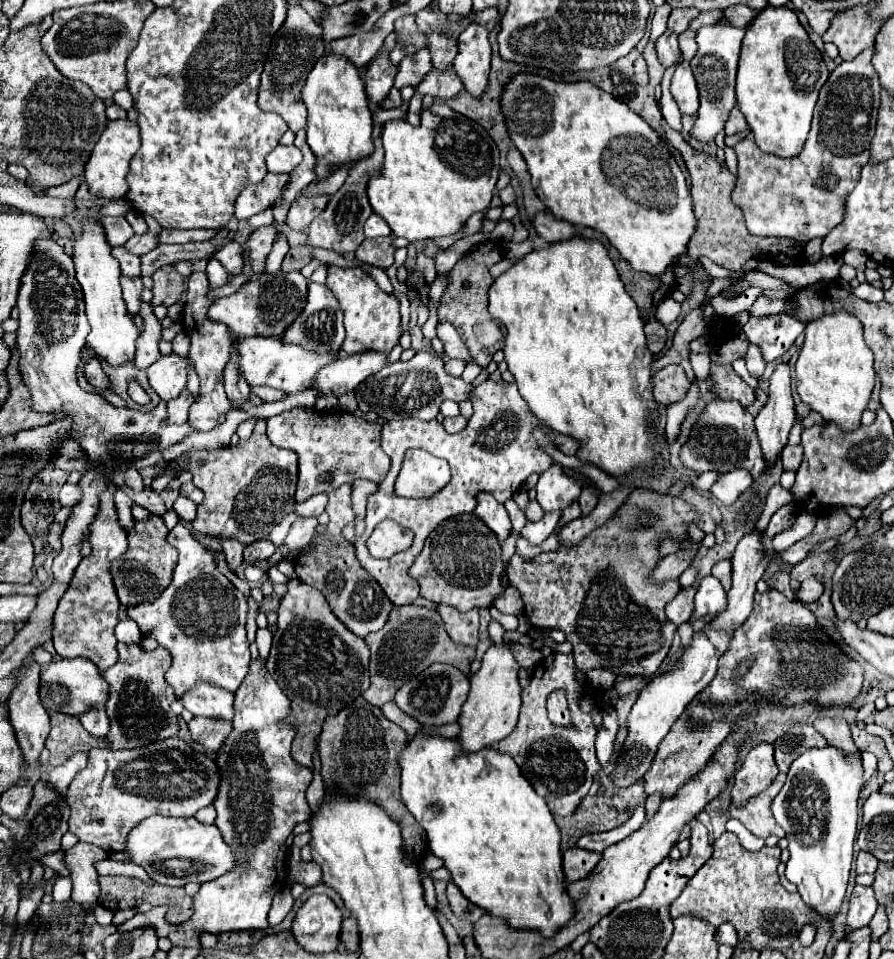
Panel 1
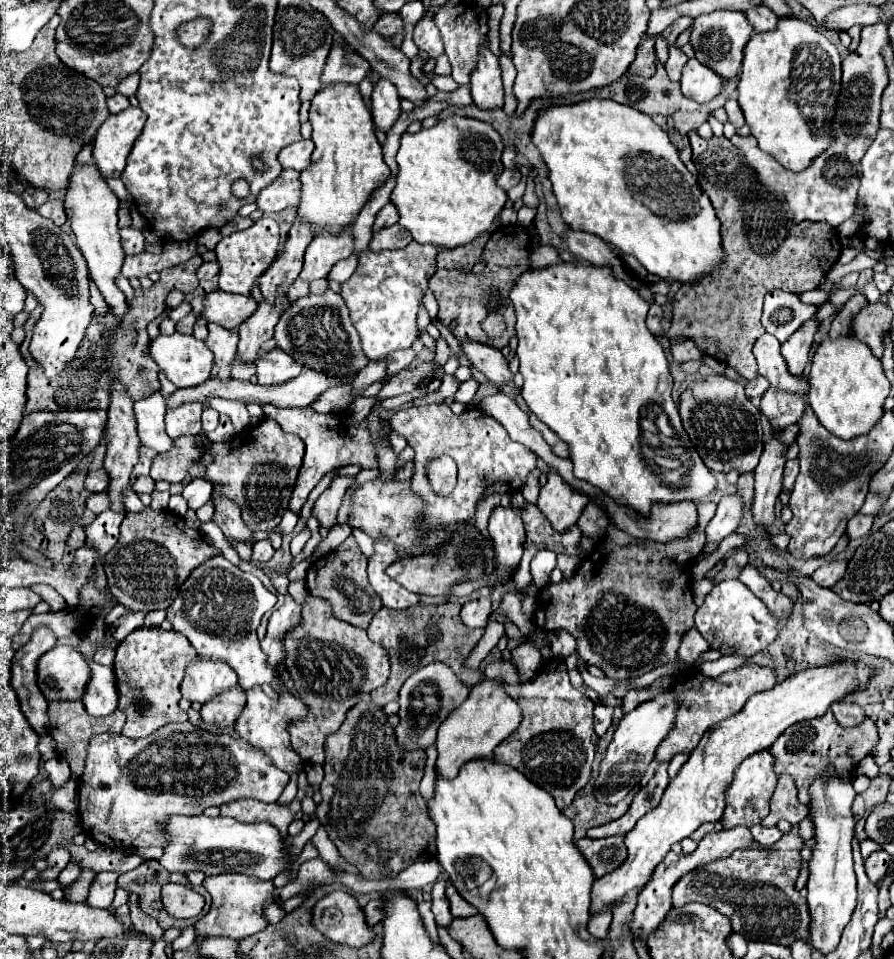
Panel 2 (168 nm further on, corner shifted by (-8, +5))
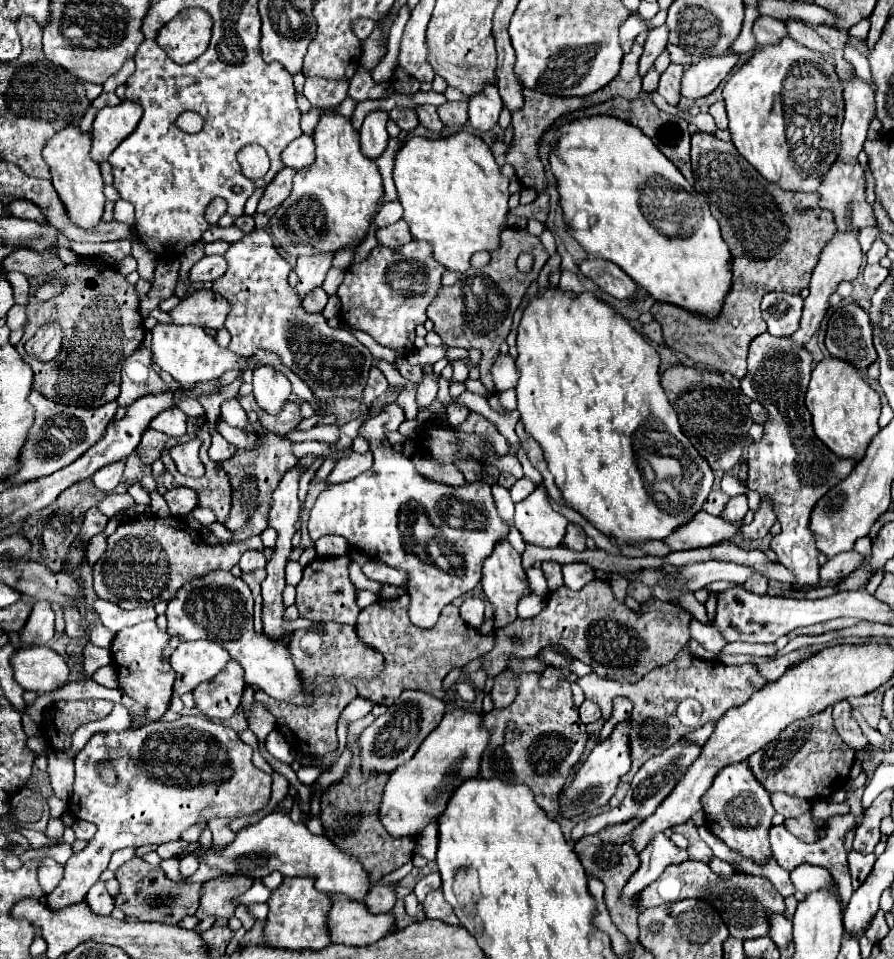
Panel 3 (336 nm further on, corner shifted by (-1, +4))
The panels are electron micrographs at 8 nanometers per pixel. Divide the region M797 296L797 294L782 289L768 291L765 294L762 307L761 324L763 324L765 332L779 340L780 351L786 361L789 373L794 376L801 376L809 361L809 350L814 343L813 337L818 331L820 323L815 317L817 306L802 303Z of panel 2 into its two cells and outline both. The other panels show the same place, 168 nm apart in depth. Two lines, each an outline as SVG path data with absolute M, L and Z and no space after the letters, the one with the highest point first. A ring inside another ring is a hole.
M772 289L765 294L761 324L765 332L779 340L779 344L785 343L816 314L817 306L802 303L797 296L782 289Z
M813 316L810 321L801 325L800 329L797 329L797 332L793 333L785 343L780 344L780 351L786 361L787 369L794 376L802 375L809 361L809 350L814 343L813 337L819 326L820 323Z

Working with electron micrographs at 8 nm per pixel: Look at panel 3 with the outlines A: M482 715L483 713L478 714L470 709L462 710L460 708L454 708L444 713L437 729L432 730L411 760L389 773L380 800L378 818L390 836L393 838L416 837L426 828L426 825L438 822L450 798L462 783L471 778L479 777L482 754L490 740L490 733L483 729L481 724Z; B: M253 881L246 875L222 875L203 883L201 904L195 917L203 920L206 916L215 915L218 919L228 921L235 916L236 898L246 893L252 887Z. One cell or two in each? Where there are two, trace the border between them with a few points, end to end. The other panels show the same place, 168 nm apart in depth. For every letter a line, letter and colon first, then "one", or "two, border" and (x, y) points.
A: one
B: one

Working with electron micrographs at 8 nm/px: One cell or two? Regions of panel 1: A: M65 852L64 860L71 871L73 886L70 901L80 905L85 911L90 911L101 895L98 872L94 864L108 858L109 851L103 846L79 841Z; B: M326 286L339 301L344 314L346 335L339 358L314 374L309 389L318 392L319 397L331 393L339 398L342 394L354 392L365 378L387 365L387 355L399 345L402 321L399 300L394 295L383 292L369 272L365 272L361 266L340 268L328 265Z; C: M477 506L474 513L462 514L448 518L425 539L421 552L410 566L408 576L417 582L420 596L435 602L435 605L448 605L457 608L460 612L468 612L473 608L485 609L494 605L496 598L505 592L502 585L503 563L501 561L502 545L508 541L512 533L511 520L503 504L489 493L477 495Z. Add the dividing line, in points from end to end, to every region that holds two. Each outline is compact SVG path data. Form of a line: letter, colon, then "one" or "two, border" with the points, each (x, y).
A: one
B: two, border (342, 352), (360, 353), (374, 350), (386, 355)
C: two, border (474, 512), (488, 529), (501, 545)

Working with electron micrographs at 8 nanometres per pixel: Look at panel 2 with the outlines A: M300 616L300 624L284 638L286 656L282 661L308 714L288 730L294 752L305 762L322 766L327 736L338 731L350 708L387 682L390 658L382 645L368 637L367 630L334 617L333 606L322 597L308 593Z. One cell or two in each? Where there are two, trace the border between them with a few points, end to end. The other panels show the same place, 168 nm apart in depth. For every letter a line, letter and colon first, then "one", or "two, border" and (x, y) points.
A: one

